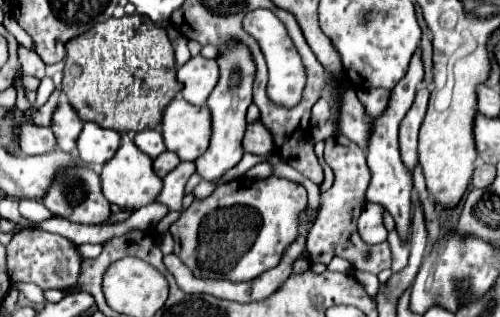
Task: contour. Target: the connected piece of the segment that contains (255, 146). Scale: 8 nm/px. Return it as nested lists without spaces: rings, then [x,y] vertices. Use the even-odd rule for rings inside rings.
[[[250,123],[242,141],[242,147],[246,153],[252,155],[268,155],[272,151],[272,135],[268,133],[268,129],[264,129],[262,123]]]

